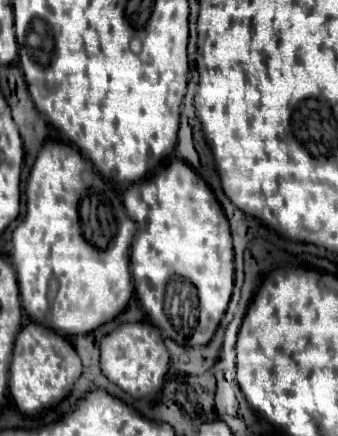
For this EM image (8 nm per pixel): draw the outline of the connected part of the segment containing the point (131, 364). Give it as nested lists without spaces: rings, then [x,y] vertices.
[[[150,322],[122,324],[116,330],[112,330],[108,336],[104,336],[100,342],[100,368],[104,376],[110,382],[118,384],[124,392],[132,394],[134,398],[158,392],[164,384],[168,366],[170,358],[164,340],[160,336],[160,330]]]

